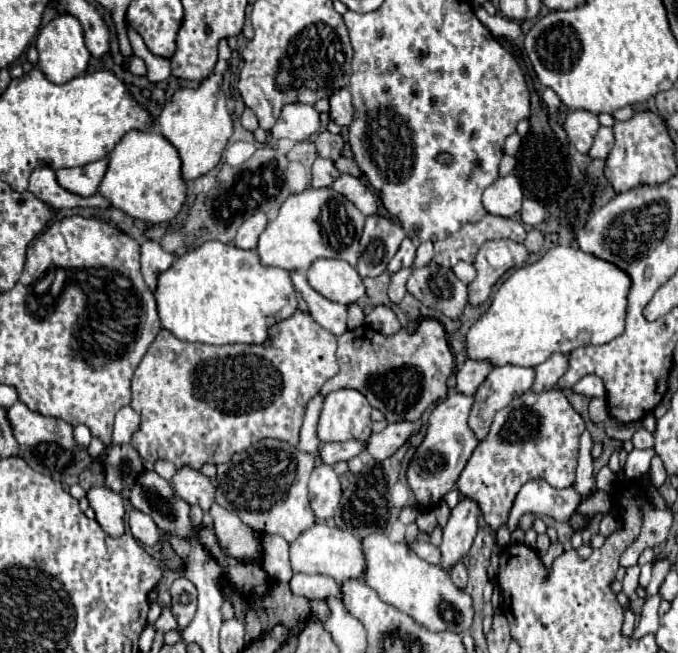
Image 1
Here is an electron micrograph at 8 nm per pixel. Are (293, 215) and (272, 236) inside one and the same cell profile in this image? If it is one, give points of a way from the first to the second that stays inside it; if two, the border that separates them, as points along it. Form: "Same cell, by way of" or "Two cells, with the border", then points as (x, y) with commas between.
Same cell, by way of (279, 222)

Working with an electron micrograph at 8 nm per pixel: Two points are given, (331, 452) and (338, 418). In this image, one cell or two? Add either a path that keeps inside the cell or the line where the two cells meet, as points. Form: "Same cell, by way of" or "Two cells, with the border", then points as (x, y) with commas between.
Two cells, with the border (322, 442), (343, 442), (351, 439), (367, 442)

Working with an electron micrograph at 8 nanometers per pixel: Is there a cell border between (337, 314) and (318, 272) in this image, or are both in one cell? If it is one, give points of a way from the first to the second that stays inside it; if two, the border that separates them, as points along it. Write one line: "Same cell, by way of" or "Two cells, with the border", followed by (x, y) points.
Two cells, with the border (306, 272), (309, 285), (315, 291), (321, 293), (329, 301), (348, 306)

